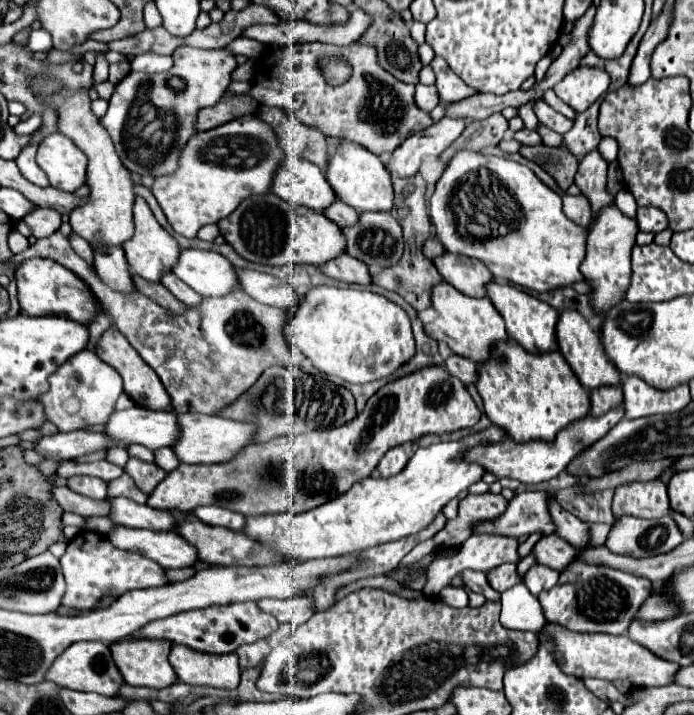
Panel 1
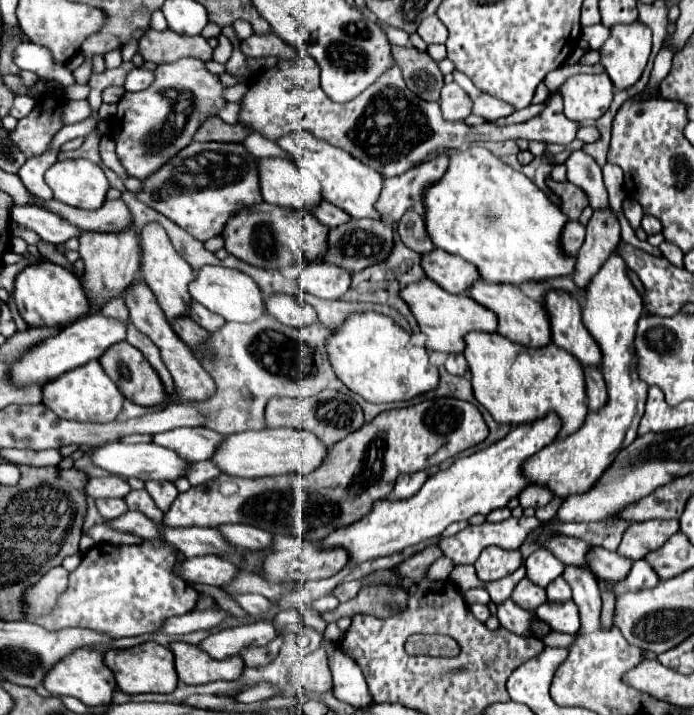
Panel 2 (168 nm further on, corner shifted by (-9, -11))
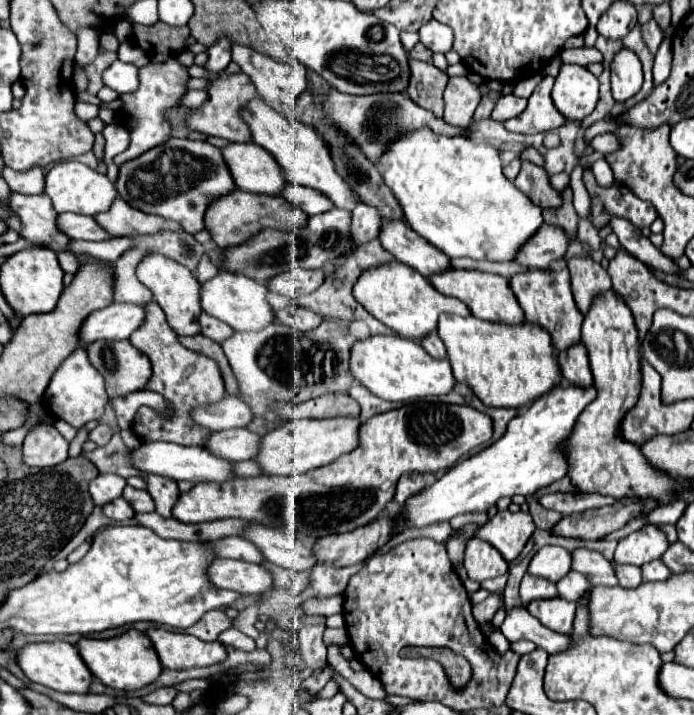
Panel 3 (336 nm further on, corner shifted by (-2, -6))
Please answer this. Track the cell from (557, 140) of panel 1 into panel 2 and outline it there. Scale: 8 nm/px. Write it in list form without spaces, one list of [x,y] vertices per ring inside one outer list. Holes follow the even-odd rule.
[[[571,151],[565,165],[567,179],[587,193],[589,205],[593,209],[607,207],[607,189],[601,179],[601,167],[595,163],[595,159],[589,157],[585,151]]]

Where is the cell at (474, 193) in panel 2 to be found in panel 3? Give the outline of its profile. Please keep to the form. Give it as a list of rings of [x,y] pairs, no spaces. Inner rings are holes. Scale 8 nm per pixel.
[[[424,126],[394,138],[380,156],[378,166],[382,168],[384,184],[394,192],[410,228],[450,258],[468,256],[474,260],[510,262],[514,260],[516,250],[520,250],[520,246],[544,222],[542,210],[504,178],[498,150],[488,142],[472,142],[462,136],[444,136]]]

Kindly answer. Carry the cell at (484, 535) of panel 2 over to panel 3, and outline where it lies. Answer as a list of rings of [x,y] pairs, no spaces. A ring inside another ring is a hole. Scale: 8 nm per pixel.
[[[498,510],[494,518],[490,518],[480,530],[478,538],[490,542],[504,556],[506,562],[514,562],[528,538],[534,532],[534,522],[526,512],[512,514],[510,510]]]

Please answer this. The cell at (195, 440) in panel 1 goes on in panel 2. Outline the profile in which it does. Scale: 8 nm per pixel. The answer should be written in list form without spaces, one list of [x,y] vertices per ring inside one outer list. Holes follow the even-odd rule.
[[[281,427],[281,429],[261,429],[261,431],[243,431],[243,433],[233,433],[233,435],[225,435],[225,439],[219,443],[219,447],[215,449],[211,461],[217,465],[217,469],[225,475],[233,475],[233,477],[261,477],[261,475],[281,475],[285,471],[301,471],[307,473],[313,467],[319,467],[321,459],[325,457],[325,451],[329,447],[325,447],[323,443],[317,441],[317,437],[309,431],[301,431],[301,429],[289,429],[289,427]]]

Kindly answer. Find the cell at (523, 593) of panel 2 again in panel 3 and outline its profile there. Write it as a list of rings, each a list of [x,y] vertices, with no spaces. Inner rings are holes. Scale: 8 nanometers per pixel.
[[[526,574],[522,584],[520,584],[520,596],[522,596],[524,604],[528,604],[532,600],[538,600],[538,598],[556,598],[558,596],[556,582]]]

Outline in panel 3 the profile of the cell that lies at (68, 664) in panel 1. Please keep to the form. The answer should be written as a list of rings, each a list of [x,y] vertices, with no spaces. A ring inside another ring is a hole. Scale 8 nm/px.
[[[40,642],[40,644],[26,644],[16,652],[16,660],[18,666],[22,668],[22,672],[26,674],[26,678],[30,682],[48,686],[52,690],[58,692],[78,692],[78,694],[86,694],[88,686],[92,682],[92,674],[86,668],[86,664],[82,662],[76,646],[68,644],[68,642]]]

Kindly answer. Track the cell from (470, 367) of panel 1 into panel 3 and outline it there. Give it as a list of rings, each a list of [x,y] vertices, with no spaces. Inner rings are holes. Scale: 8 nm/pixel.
[[[436,332],[426,334],[426,336],[420,340],[420,346],[422,346],[426,352],[430,352],[430,356],[434,356],[434,358],[446,358],[446,348],[444,348],[444,344],[442,344],[442,340],[438,338]]]

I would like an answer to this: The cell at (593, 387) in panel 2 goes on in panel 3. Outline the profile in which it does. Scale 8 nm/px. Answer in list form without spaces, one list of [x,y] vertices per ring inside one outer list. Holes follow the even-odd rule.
[[[582,342],[558,352],[558,364],[560,364],[560,372],[562,376],[570,382],[570,384],[578,384],[578,386],[590,386],[594,382],[592,372],[590,372],[590,364],[588,364],[588,354],[586,354],[586,346]]]

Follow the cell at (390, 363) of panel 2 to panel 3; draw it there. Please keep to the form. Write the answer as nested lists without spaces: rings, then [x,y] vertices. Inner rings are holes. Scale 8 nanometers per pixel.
[[[372,336],[354,344],[350,370],[354,378],[366,386],[374,396],[390,402],[406,402],[412,398],[424,396],[442,396],[450,394],[456,386],[456,378],[452,374],[448,360],[432,358],[418,342],[404,338],[386,338]]]

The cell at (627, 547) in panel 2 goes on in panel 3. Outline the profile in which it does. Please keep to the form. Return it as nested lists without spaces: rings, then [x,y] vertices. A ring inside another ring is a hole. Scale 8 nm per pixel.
[[[646,524],[618,542],[614,562],[642,566],[646,562],[662,558],[666,548],[668,548],[666,534],[658,530],[654,524]]]

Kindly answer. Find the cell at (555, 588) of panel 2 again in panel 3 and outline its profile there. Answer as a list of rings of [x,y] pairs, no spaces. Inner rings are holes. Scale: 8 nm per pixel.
[[[574,570],[568,576],[564,576],[556,586],[558,586],[560,598],[572,600],[572,602],[580,602],[582,594],[586,594],[590,590],[590,582],[586,580],[586,576],[578,574]]]

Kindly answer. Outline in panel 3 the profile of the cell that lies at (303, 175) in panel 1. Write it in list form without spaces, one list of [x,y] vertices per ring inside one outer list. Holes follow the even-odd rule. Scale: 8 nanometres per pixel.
[[[226,144],[222,148],[222,156],[232,174],[236,188],[254,194],[280,194],[286,180],[278,170],[278,162],[270,158],[266,150],[258,144]]]

